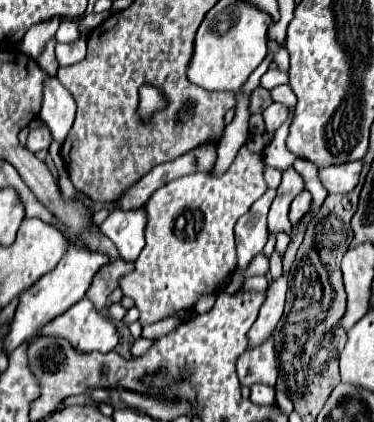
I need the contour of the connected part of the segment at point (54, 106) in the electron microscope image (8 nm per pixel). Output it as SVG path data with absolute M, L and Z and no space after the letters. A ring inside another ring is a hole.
M48 77L43 84L43 102L39 118L51 130L53 140L63 144L75 120L75 100L56 77Z

